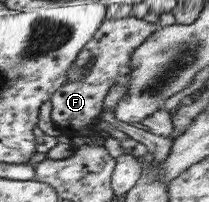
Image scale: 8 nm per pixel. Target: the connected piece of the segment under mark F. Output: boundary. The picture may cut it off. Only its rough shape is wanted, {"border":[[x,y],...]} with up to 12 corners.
{"border":[[104,20],[71,65],[87,67],[49,97],[66,137],[94,137],[111,85],[127,88],[130,56],[160,28]]}

